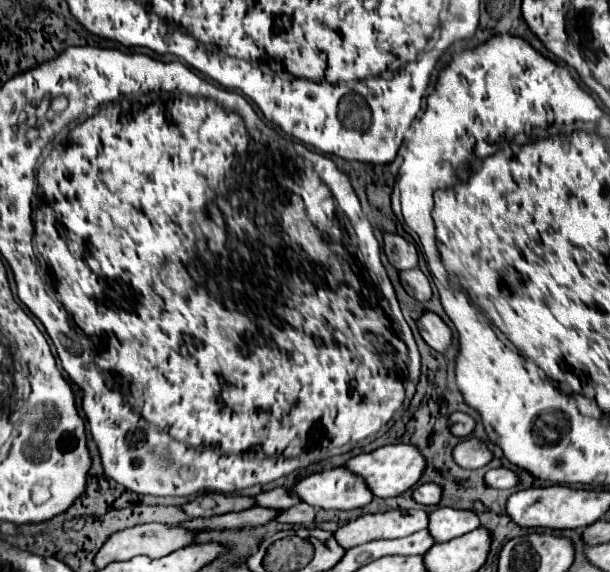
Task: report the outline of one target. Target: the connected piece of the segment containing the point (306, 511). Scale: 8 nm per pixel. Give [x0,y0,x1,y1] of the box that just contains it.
[276,504,316,524]

